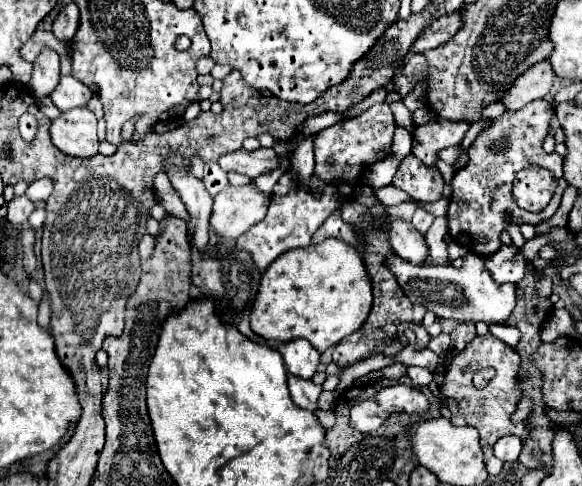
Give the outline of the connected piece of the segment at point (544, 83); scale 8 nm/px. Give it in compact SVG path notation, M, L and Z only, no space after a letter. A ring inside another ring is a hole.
M540 61L532 65L524 75L520 75L520 79L516 79L512 87L508 87L508 91L502 95L500 101L508 111L516 111L534 99L548 97L552 81L554 81L554 71L550 63Z

